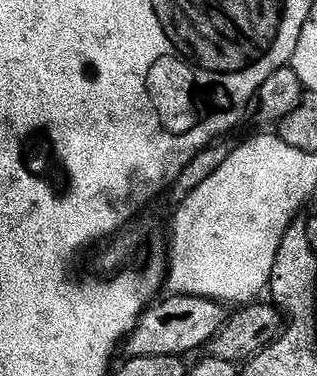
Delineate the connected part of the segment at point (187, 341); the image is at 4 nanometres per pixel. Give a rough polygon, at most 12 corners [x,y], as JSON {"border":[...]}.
{"border":[[194,294],[154,301],[123,343],[129,358],[208,347],[227,317]]}

